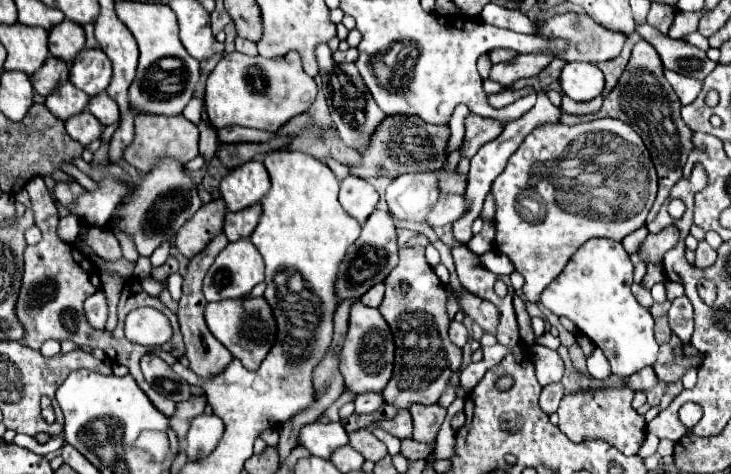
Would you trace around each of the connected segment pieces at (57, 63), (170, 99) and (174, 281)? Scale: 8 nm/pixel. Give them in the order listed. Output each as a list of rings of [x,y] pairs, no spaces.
[[[49,56],[47,62],[31,76],[31,84],[37,94],[49,96],[51,92],[55,92],[55,88],[63,86],[67,78],[69,78],[69,64]]]
[[[117,2],[115,4],[119,20],[131,30],[139,44],[139,66],[137,66],[137,76],[131,82],[129,88],[129,106],[135,114],[151,114],[151,116],[175,116],[181,114],[187,102],[193,98],[195,84],[199,82],[201,70],[199,62],[187,52],[183,52],[183,44],[179,44],[179,28],[175,20],[175,12],[171,12],[169,6],[165,4],[147,4],[147,2]]]
[[[175,272],[175,274],[171,274],[167,280],[167,289],[171,294],[171,297],[176,302],[179,302],[182,295],[182,286],[183,286],[183,277],[179,272]]]

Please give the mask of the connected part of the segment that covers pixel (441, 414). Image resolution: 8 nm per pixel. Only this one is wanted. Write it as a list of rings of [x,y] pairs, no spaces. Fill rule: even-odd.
[[[413,404],[409,408],[411,416],[413,416],[413,438],[419,440],[419,442],[427,442],[431,446],[435,446],[435,438],[437,438],[437,432],[445,420],[445,410],[437,404],[431,404],[431,406],[421,406],[421,404]]]

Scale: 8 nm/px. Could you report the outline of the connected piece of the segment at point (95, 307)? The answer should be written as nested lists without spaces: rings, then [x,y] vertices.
[[[97,290],[93,296],[85,300],[85,314],[93,328],[105,328],[107,322],[107,296],[101,290]]]

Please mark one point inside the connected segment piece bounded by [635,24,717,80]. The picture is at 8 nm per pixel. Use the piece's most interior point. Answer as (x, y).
(677, 55)

